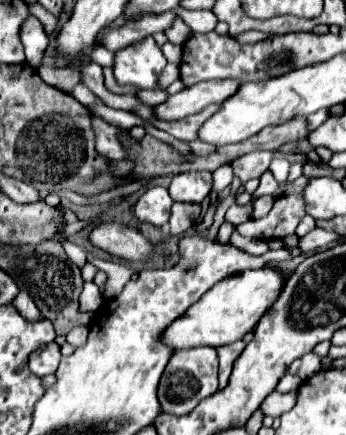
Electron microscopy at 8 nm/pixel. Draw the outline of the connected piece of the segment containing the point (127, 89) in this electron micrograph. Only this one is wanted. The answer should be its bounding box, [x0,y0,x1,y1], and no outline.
[103,67,139,95]

